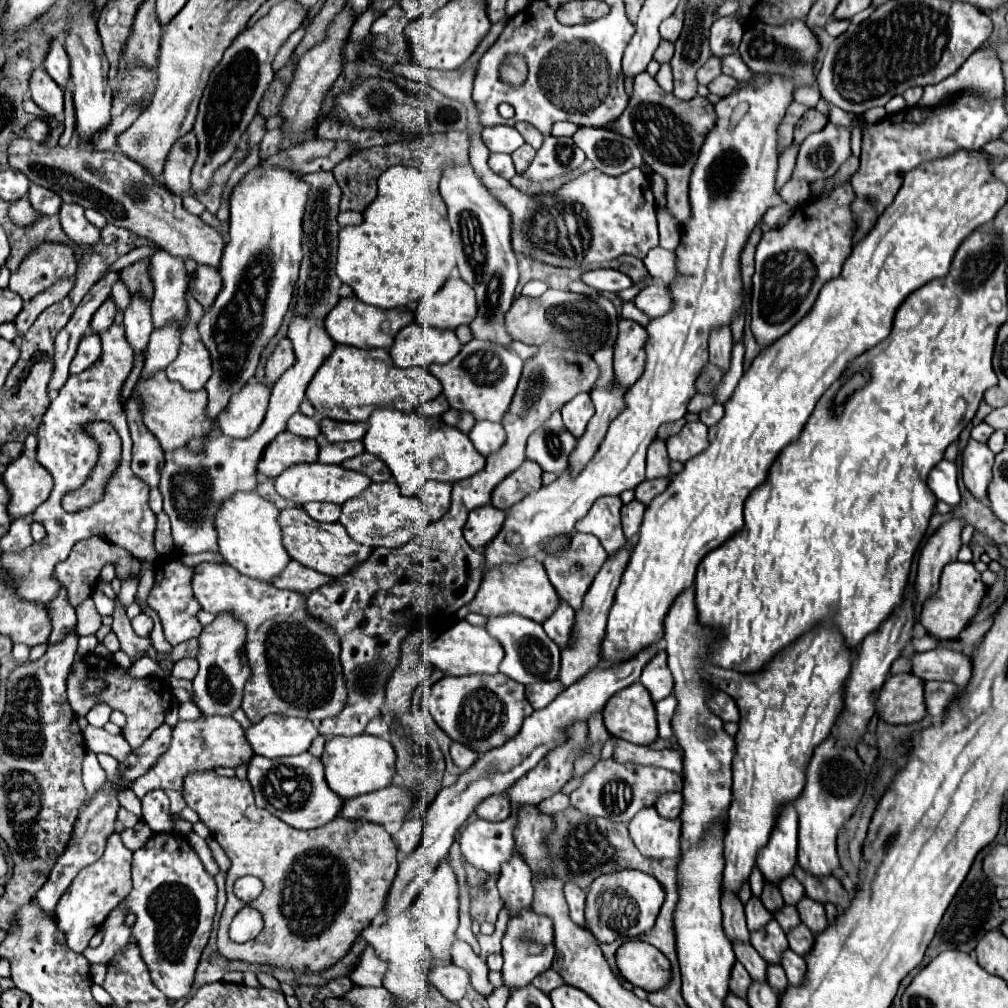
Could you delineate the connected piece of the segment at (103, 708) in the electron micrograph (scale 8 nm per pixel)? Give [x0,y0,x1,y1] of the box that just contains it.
[86,704,110,728]

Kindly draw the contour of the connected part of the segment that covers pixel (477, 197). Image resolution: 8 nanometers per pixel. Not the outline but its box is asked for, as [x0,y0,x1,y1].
[440,166,518,348]

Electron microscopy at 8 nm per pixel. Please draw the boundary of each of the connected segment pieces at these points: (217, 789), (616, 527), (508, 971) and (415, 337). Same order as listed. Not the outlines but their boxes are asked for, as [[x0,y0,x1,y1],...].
[[184,770,398,974],[576,496,626,554],[502,910,554,990],[390,322,460,368]]

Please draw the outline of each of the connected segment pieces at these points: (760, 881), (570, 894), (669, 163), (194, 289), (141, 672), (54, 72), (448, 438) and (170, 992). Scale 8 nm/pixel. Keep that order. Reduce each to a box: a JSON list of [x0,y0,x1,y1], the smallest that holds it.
[[749,866,764,897],[564,884,586,928],[608,72,716,224],[190,266,222,310],[130,656,166,678],[44,40,70,88],[362,410,486,496],[126,834,216,1002]]

